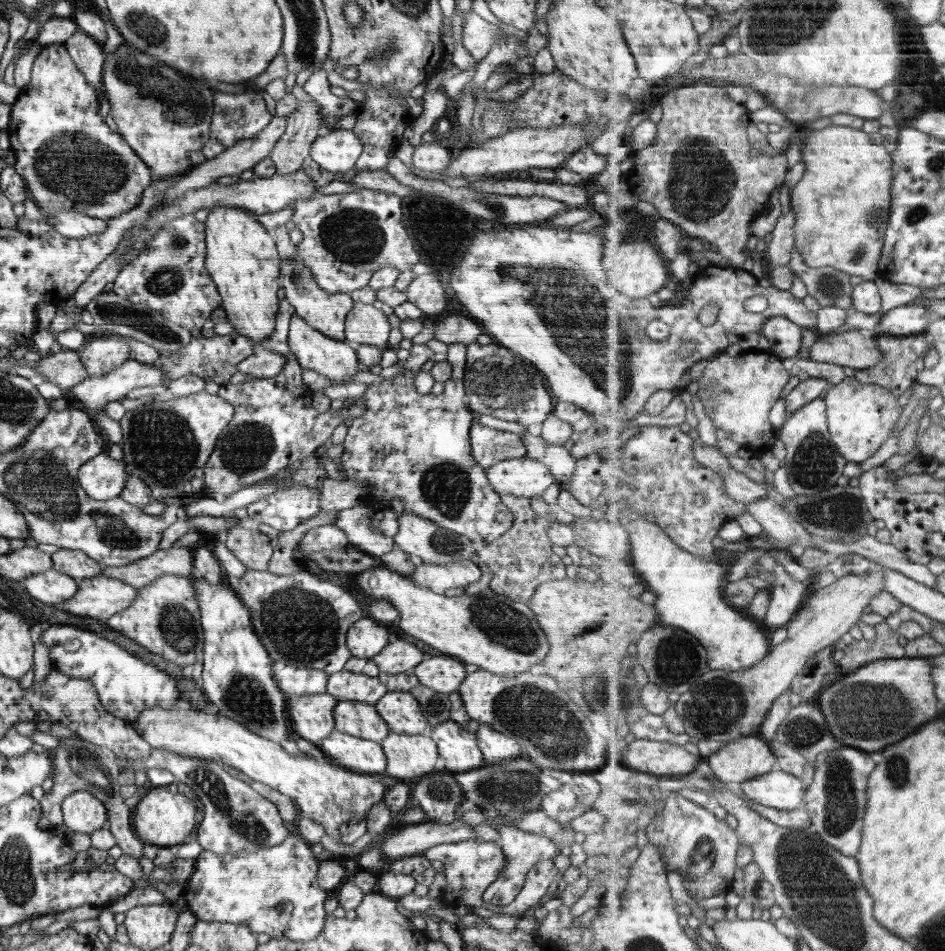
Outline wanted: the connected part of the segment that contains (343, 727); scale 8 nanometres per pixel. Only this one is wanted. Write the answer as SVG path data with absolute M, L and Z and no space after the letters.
M338 700L333 715L335 730L350 736L380 743L391 733L375 705Z

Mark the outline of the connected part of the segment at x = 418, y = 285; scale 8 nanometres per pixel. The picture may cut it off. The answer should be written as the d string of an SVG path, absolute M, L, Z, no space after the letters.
M434 273L414 277L406 288L406 294L407 302L412 302L416 308L420 308L424 316L441 314L448 305L443 280Z

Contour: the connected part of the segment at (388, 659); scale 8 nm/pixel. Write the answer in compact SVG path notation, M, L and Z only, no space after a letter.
M393 638L380 653L371 659L376 663L380 673L395 675L404 672L410 674L427 656L416 646L404 640L398 640L398 642L394 640L396 638Z

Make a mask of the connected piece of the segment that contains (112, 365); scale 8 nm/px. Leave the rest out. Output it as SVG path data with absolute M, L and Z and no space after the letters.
M102 336L87 342L78 352L88 377L105 375L130 359L130 347L115 336Z

